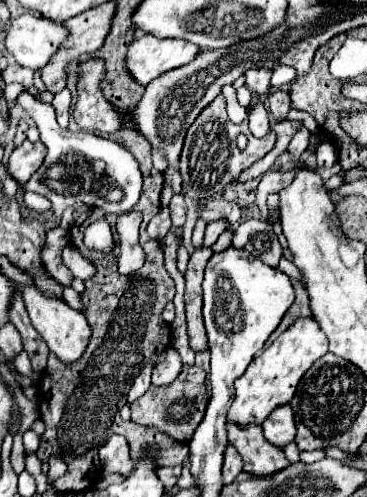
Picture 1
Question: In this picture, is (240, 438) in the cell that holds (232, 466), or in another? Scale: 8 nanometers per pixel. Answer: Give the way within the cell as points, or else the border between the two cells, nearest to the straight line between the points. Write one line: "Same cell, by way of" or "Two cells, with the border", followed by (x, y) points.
Two cells, with the border (229, 444), (234, 445), (236, 451), (241, 455), (241, 460), (243, 460), (243, 470)

